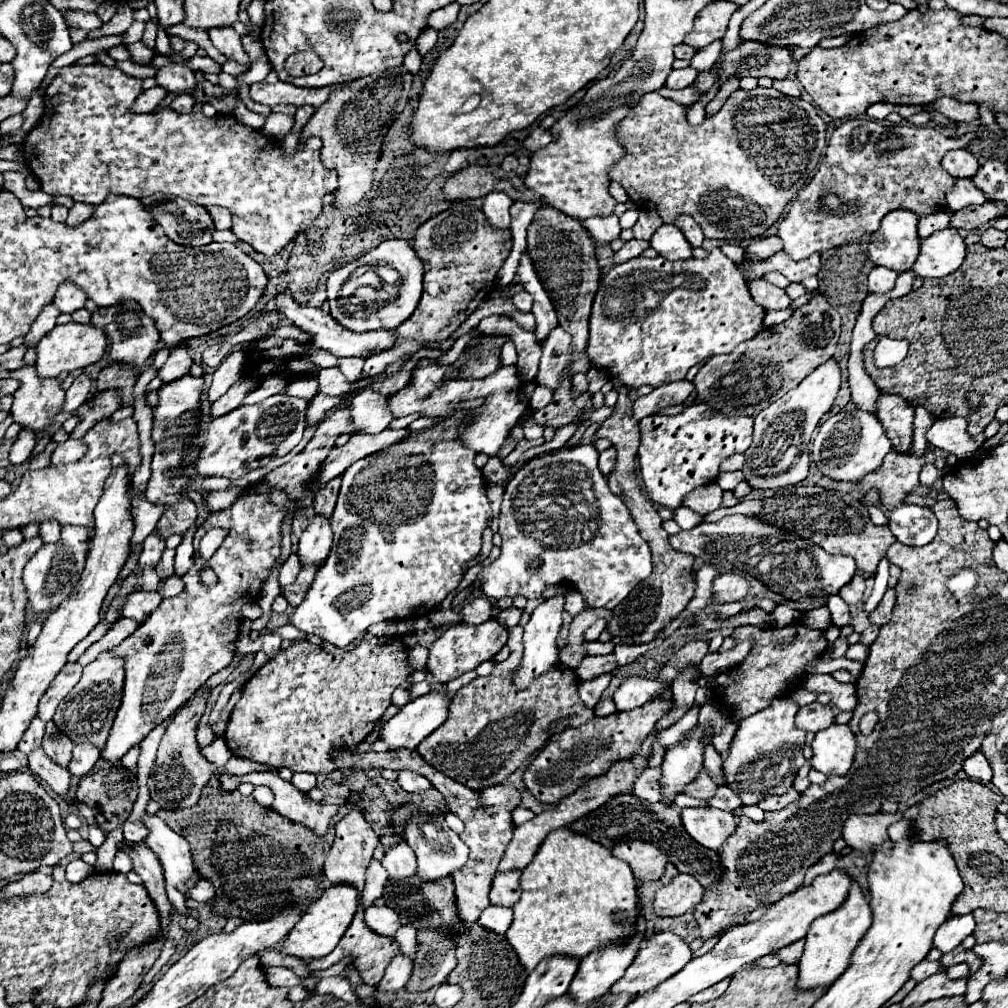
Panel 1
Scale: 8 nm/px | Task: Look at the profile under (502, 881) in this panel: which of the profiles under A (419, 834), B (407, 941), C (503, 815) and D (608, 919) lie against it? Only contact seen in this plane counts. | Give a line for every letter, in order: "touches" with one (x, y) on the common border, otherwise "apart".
A: apart
B: apart
C: touches (490, 886)
D: touches (519, 889)

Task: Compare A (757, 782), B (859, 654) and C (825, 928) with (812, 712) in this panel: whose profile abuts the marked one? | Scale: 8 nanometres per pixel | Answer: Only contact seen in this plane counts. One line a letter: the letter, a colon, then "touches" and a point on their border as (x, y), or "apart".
A: touches (795, 724)
B: apart
C: apart

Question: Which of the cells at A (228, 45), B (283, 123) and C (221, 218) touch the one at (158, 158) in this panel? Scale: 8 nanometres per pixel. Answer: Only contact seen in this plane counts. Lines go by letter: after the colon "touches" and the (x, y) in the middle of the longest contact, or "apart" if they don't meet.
A: apart
B: touches (268, 137)
C: touches (221, 206)

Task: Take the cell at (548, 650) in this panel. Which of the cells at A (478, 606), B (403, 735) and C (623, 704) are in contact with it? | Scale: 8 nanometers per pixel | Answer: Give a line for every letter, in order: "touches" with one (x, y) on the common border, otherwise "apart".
A: apart
B: apart
C: apart

